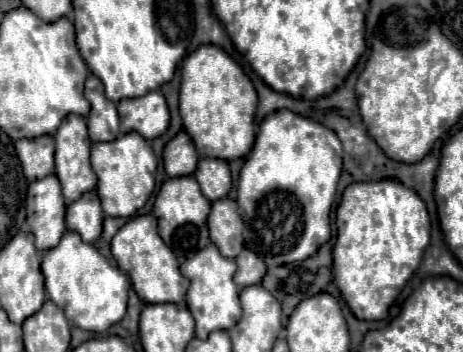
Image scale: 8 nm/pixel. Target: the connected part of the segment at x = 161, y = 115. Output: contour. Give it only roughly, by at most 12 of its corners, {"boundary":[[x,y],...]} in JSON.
{"boundary":[[160,91],[118,103],[120,131],[160,137],[170,111]]}

